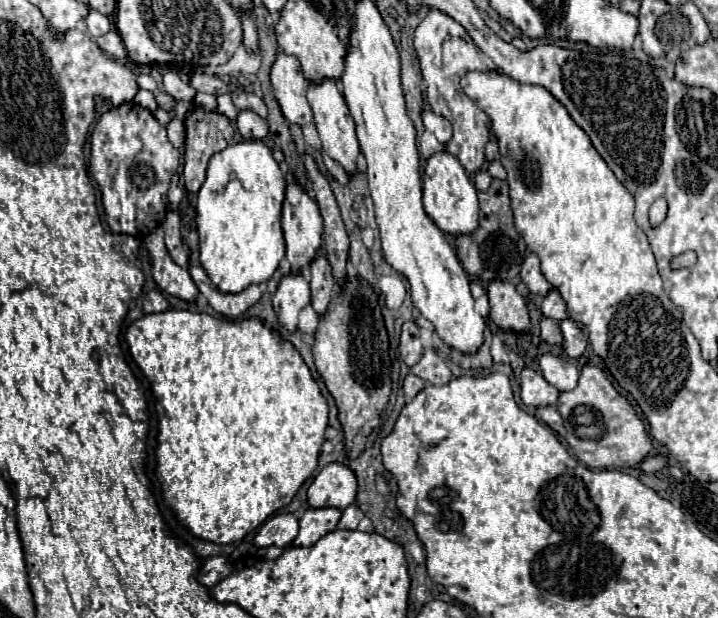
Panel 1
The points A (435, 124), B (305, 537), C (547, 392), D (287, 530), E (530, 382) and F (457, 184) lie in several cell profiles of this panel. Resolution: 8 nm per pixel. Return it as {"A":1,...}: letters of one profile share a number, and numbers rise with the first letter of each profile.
{"A":1,"B":2,"C":3,"D":4,"E":3,"F":5}

